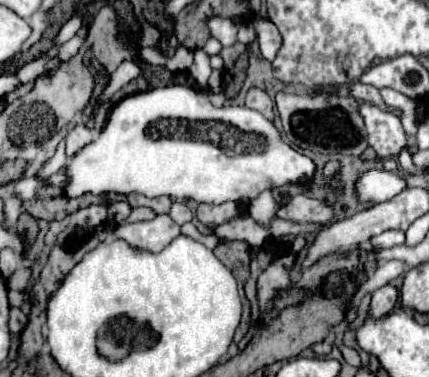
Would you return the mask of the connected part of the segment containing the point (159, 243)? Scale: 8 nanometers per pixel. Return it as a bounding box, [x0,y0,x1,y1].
[113,214,179,252]

